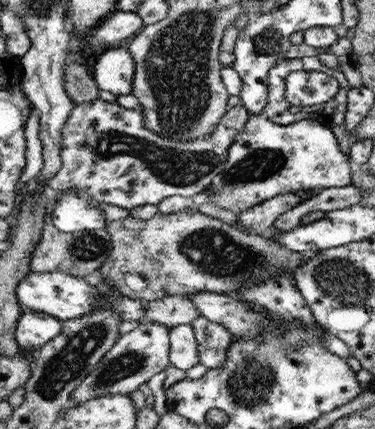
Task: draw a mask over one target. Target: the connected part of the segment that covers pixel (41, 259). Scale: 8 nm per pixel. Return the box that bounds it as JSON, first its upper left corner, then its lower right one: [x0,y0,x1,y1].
[30,222,111,278]

